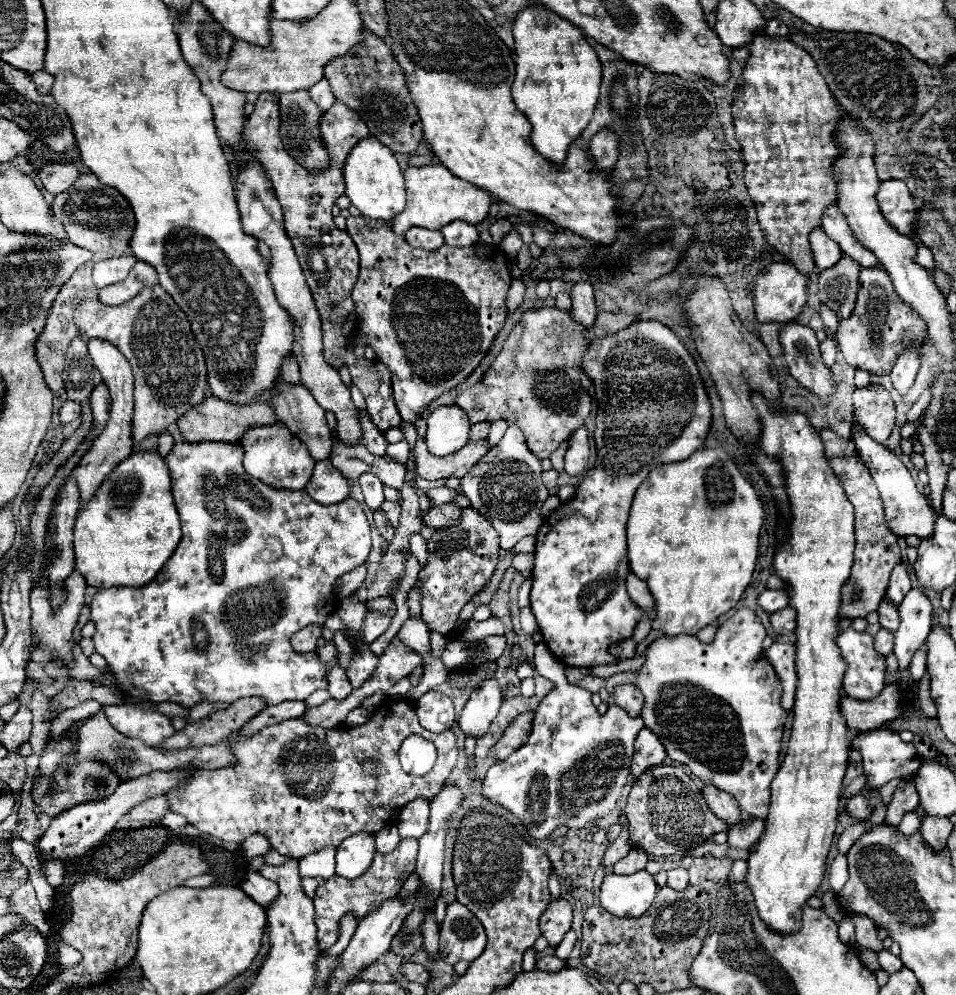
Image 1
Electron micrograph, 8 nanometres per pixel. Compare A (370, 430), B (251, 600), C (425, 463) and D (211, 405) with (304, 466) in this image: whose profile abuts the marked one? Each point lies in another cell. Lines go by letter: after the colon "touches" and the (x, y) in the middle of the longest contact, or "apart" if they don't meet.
A: apart
B: touches (260, 479)
C: apart
D: touches (256, 426)

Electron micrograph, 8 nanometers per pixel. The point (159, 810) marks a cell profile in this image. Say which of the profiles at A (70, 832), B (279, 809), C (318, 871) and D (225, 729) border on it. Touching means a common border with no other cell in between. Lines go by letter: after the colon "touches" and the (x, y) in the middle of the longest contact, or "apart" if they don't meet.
A: touches (142, 801)
B: touches (166, 802)
C: apart
D: apart

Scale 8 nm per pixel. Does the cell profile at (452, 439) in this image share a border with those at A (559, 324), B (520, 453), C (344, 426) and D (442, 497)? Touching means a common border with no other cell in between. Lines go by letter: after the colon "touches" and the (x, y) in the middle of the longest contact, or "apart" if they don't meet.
A: touches (465, 413)
B: apart
C: apart
D: apart

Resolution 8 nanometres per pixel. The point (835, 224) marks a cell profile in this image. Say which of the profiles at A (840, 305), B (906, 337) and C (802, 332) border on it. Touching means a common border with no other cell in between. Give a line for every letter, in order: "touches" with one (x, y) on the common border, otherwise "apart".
A: touches (852, 259)
B: touches (869, 267)
C: apart

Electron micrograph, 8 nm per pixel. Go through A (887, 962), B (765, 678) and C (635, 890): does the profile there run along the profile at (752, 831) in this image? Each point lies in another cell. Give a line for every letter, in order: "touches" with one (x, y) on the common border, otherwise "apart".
A: apart
B: touches (755, 817)
C: apart

